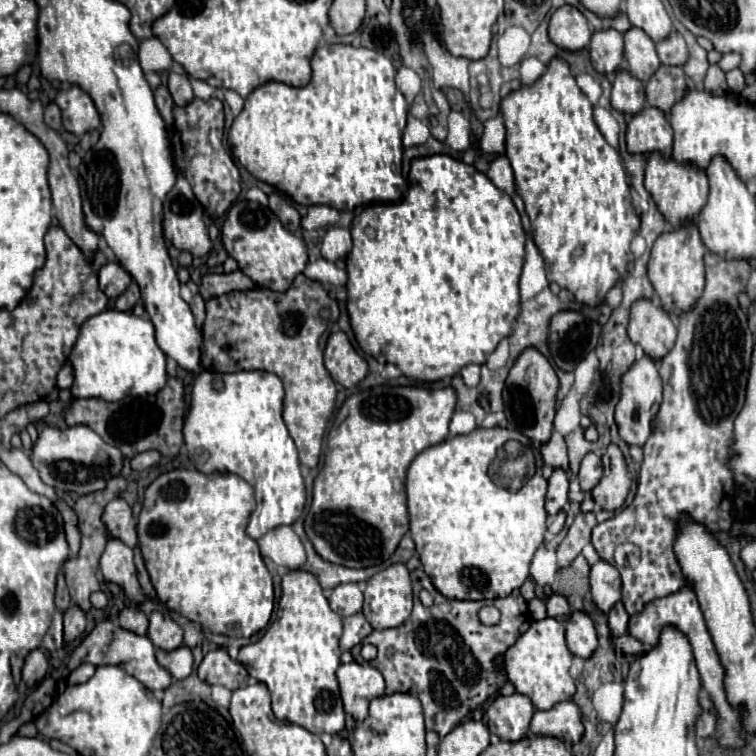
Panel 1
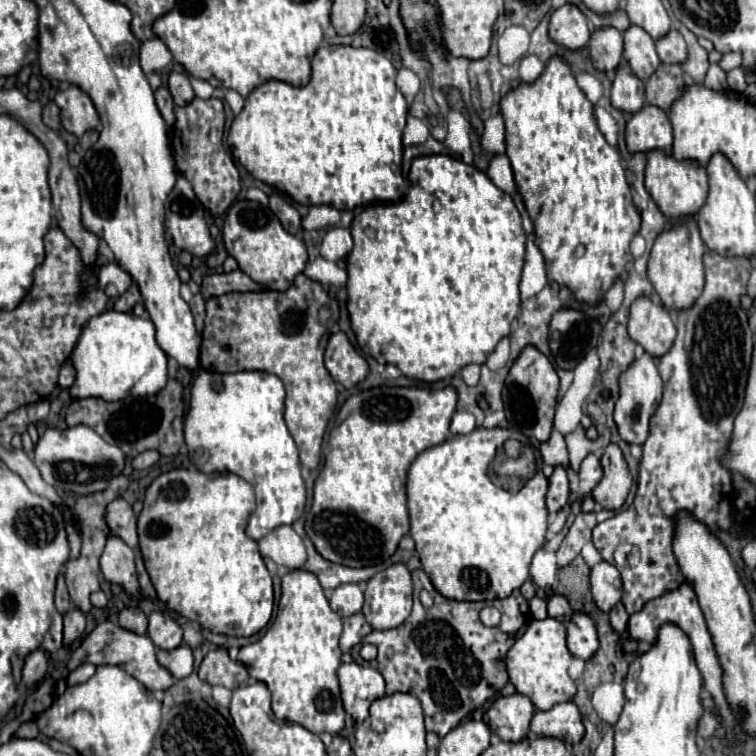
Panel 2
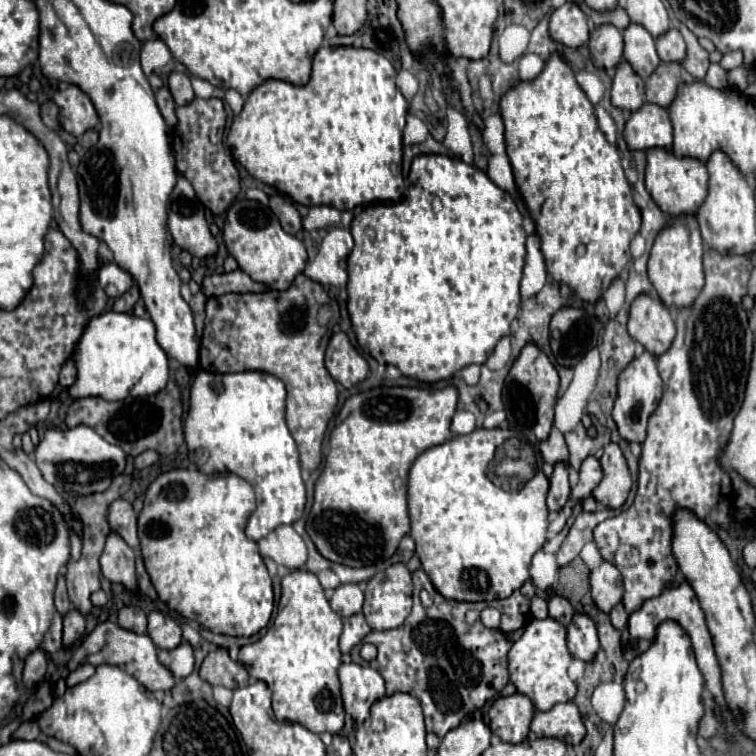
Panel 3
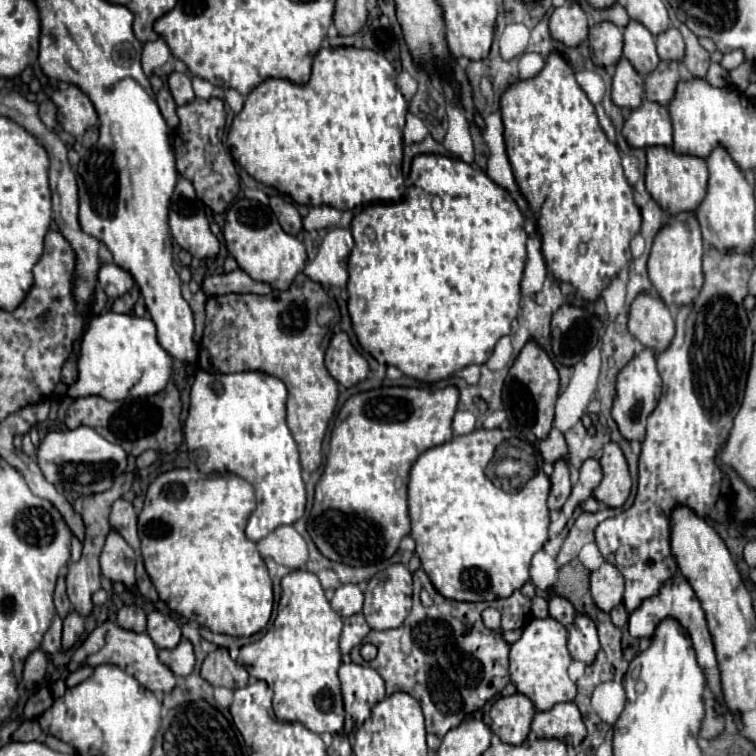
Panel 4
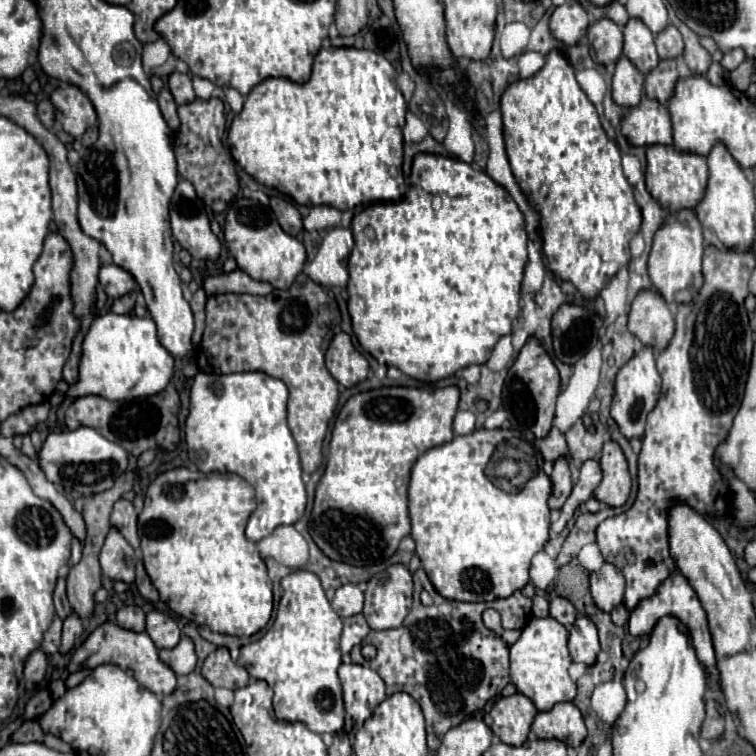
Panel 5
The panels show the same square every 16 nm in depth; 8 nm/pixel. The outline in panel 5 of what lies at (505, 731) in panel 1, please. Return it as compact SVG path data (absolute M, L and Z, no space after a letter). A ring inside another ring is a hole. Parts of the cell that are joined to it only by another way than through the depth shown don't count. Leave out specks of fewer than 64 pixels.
M524 694L498 698L490 710L492 732L506 744L520 746L530 732L530 724L536 716L536 708Z

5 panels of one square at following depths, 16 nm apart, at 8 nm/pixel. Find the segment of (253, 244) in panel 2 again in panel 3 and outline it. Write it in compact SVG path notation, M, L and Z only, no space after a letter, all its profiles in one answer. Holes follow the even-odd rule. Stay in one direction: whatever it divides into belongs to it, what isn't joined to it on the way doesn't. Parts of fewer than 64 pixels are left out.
M236 200L228 208L228 216L222 228L222 238L230 256L236 258L242 272L246 272L252 280L266 284L270 290L288 290L294 282L296 274L300 274L306 266L306 248L304 242L282 230L278 218L270 208L254 202L254 200Z

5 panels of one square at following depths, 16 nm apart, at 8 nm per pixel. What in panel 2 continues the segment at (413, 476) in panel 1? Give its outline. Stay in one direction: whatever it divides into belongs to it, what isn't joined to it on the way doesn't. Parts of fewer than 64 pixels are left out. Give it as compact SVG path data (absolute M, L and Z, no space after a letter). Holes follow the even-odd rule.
M476 428L466 436L448 438L442 444L426 448L416 456L408 470L406 494L410 512L410 536L416 542L424 572L428 572L434 588L452 600L496 600L510 596L528 578L528 568L534 552L546 538L546 492L548 480L542 470L520 488L520 492L504 492L488 480L488 464L496 456L496 448L512 436L512 430L504 428Z

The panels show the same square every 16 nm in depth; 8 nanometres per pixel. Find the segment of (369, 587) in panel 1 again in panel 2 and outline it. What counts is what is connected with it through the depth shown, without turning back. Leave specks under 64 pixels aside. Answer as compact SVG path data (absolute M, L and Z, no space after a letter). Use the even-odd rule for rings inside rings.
M404 564L374 574L364 590L364 616L374 630L400 626L412 610L412 580Z

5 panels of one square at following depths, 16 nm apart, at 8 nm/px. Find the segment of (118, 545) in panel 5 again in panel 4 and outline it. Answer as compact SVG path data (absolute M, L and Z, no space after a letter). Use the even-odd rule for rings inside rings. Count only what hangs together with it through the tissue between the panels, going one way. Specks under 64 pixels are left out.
M114 530L106 538L106 546L104 546L102 554L100 554L100 566L102 566L102 574L108 580L122 582L126 588L136 586L134 550Z

